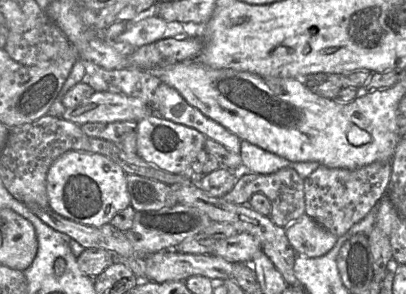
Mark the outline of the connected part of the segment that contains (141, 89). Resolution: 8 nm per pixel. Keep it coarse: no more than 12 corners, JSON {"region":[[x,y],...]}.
{"region":[[85,61],[95,91],[139,98],[153,113],[194,128],[240,154],[241,139],[190,105],[175,88],[137,68]]}

